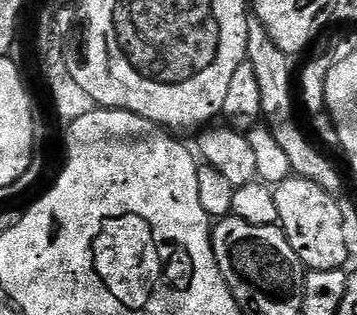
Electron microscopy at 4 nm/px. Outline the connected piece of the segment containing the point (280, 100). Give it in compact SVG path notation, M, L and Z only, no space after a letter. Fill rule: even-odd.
M256 18L250 19L247 30L247 50L245 59L255 70L255 78L259 81L259 98L261 99L261 115L267 121L267 127L271 134L275 134L275 139L279 141L279 147L287 154L296 175L307 178L315 182L324 192L337 194L341 188L341 176L337 173L337 168L324 156L324 151L317 152L318 145L305 137L303 129L297 125L297 120L293 117L293 96L295 100L295 68L291 65L291 58L275 42L271 42L271 34L261 25Z

